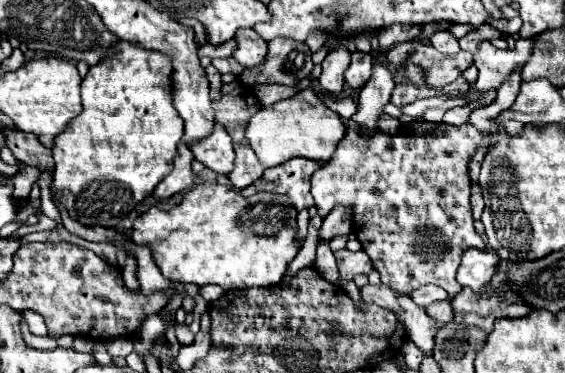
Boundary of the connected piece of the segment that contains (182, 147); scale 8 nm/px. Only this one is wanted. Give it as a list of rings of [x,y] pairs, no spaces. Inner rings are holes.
[[[178,144],[178,156],[174,158],[174,168],[172,172],[154,188],[152,196],[154,200],[168,200],[172,198],[174,194],[182,192],[182,190],[188,190],[192,186],[192,180],[194,180],[194,172],[190,168],[194,156],[190,152],[190,148],[186,144]]]

